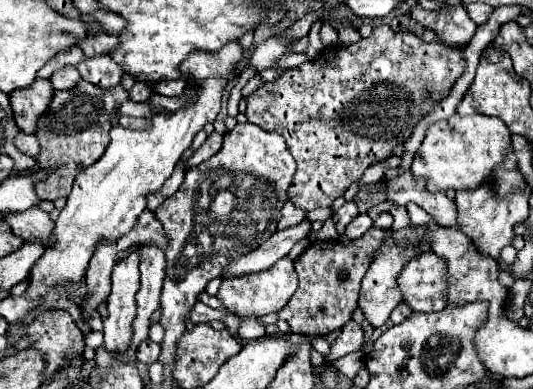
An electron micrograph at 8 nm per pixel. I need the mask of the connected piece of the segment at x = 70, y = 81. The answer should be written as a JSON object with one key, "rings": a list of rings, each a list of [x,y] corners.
{"rings":[[[64,66],[62,70],[56,70],[50,78],[54,90],[68,90],[72,88],[76,82],[80,80],[80,74],[76,70],[76,66]]]}

